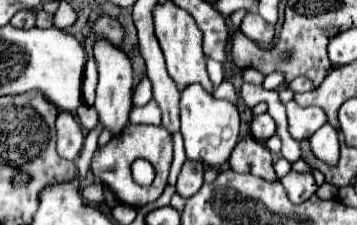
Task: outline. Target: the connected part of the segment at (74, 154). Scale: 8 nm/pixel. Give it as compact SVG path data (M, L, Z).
M59 111L57 117L57 153L65 159L77 159L83 147L83 129L73 113Z

